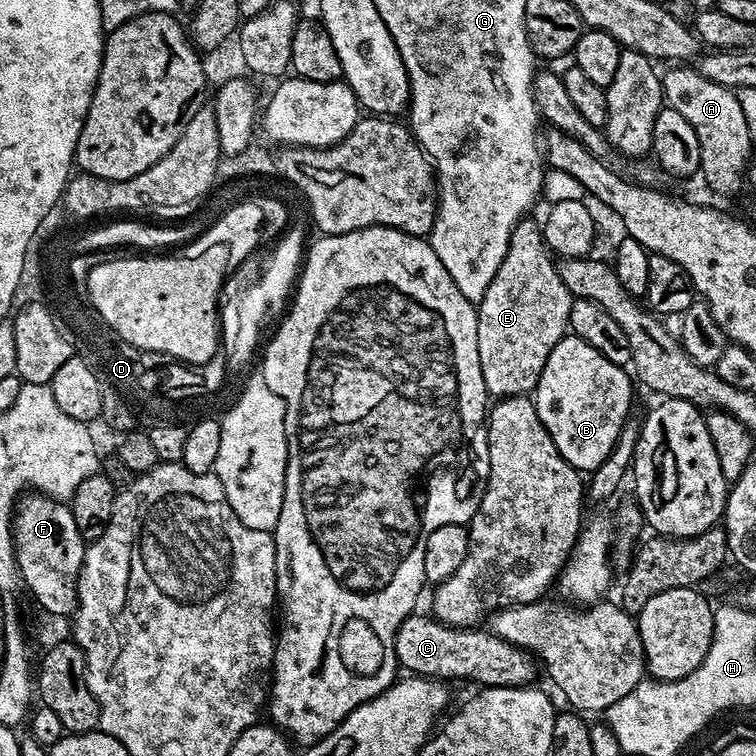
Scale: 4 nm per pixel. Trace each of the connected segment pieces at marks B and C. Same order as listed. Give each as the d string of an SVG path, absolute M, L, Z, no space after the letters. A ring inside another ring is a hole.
M566 334L550 350L536 383L534 401L542 426L562 458L581 474L590 474L614 450L622 426L630 419L633 377L623 364L602 358L590 342ZM629 376L629 377L628 377Z
M413 614L396 631L396 663L405 673L441 682L473 680L486 688L522 688L533 683L538 664L531 652L498 638L491 630L450 628L431 615Z

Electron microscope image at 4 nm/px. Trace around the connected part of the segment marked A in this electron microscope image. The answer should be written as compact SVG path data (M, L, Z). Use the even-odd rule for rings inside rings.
M672 66L667 73L663 73L664 82L664 103L667 107L678 110L690 126L694 126L694 135L698 138L698 150L700 151L700 171L699 175L704 176L708 183L708 188L712 192L717 192L720 196L732 196L736 191L743 189L748 175L748 165L753 159L752 144L754 138L750 134L750 126L746 122L746 114L742 114L742 102L739 95L733 89L726 86L718 86L718 82L710 82L695 67L692 66Z

